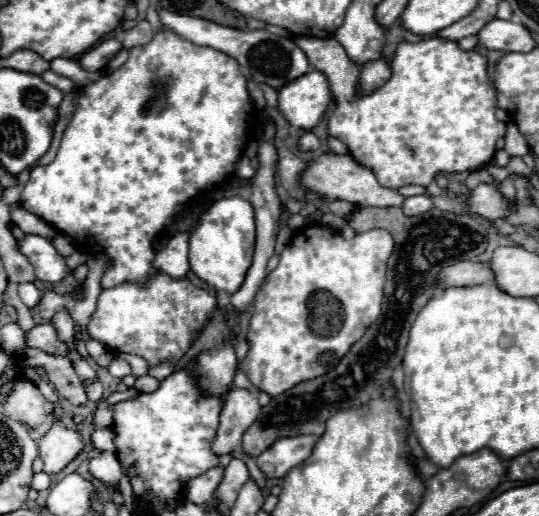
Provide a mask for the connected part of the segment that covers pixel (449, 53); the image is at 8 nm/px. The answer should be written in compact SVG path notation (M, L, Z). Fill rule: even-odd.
M302 36L296 37L294 43L306 53L310 65L318 71L322 71L326 77L328 77L328 83L330 83L330 89L332 89L332 95L336 97L336 109L332 111L332 115L328 117L328 133L332 137L338 137L340 141L344 141L350 149L350 155L364 167L372 169L376 179L382 183L382 185L388 185L388 187L404 187L404 185L428 185L438 173L462 173L462 171L470 171L470 169L478 169L482 165L486 165L492 155L494 155L494 149L496 149L496 139L498 137L504 137L506 133L506 123L498 121L494 117L494 111L496 111L496 101L494 101L494 89L488 81L488 73L486 73L486 57L482 57L480 53L476 51L462 51L458 47L456 41L444 41L444 39L438 39L438 37L430 37L430 39L422 39L418 43L403 42L398 45L393 58L391 59L392 74L390 79L386 81L382 89L378 89L374 95L364 95L364 97L356 97L356 85L358 85L358 75L360 75L360 69L358 65L354 65L352 61L348 61L348 55L344 53L342 45L334 39L334 37L328 37L328 39L318 39L318 37Z

